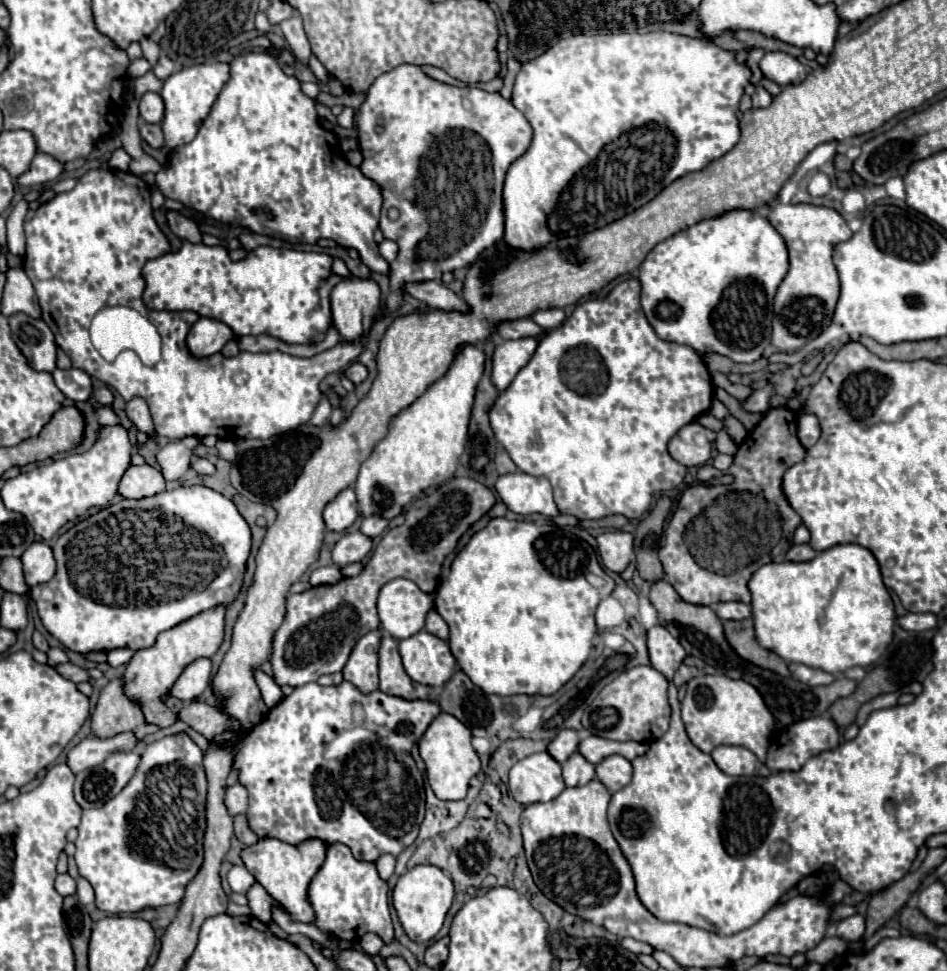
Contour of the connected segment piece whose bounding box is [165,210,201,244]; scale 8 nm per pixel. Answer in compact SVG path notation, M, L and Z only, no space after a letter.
M165 210L165 216L167 216L169 228L171 228L171 232L175 236L185 238L185 240L189 240L193 244L201 242L201 232L199 232L197 224L191 218L187 218L187 216L183 216L181 212L175 212L175 210Z

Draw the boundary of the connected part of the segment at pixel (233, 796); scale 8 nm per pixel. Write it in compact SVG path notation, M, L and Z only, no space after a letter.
M235 784L231 788L227 788L225 792L225 808L229 812L229 816L239 816L247 812L247 792L243 786Z

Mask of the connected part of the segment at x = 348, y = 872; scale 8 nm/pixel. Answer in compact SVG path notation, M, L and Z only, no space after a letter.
M331 844L327 848L327 858L309 886L309 900L315 910L315 926L337 938L357 940L365 932L375 932L385 942L393 940L387 884L379 878L375 864L357 862L345 844Z

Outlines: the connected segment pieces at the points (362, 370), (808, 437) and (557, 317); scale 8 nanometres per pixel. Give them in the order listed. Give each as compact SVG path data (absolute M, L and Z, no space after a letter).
M353 362L351 366L347 366L345 376L347 376L353 384L359 384L359 382L363 382L363 380L367 378L367 368L365 368L363 364L359 364L359 362Z
M803 414L799 418L799 440L805 448L811 448L819 440L819 422L813 414Z
M559 308L537 310L531 318L533 318L539 326L543 326L545 330L553 330L553 328L557 328L557 326L565 320L565 312L563 312L563 310L559 310Z

